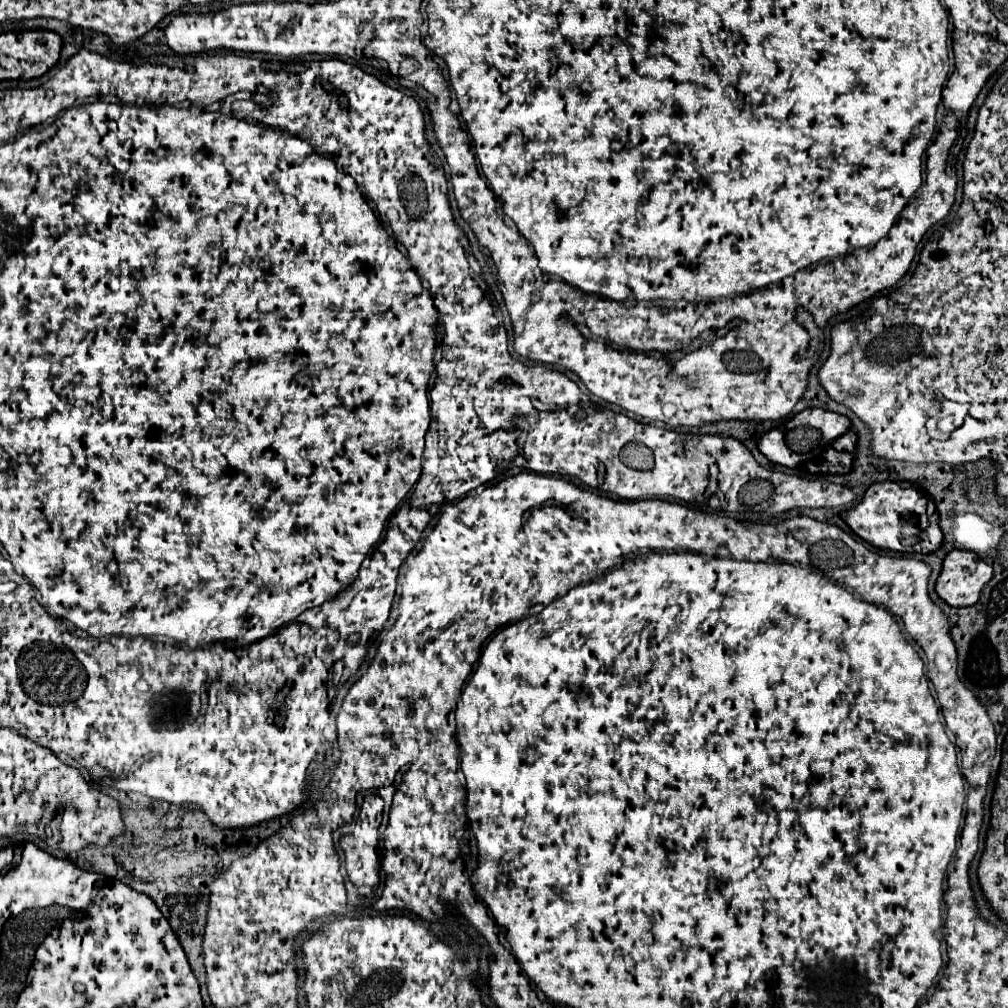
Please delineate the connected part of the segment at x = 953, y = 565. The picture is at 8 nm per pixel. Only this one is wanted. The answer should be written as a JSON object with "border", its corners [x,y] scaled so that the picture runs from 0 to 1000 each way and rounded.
{"border":[[[943,546],[930,573],[930,589],[941,601],[969,599],[975,581],[985,573],[985,563],[967,548]]]}

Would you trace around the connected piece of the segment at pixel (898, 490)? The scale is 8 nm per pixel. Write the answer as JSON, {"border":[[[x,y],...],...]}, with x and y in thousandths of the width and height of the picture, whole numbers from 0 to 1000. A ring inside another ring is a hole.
{"border":[[[872,478],[862,482],[856,496],[834,512],[854,536],[868,544],[896,550],[924,550],[934,544],[936,530],[932,524],[932,512],[922,512],[920,500],[922,496],[916,486],[904,478]]]}

